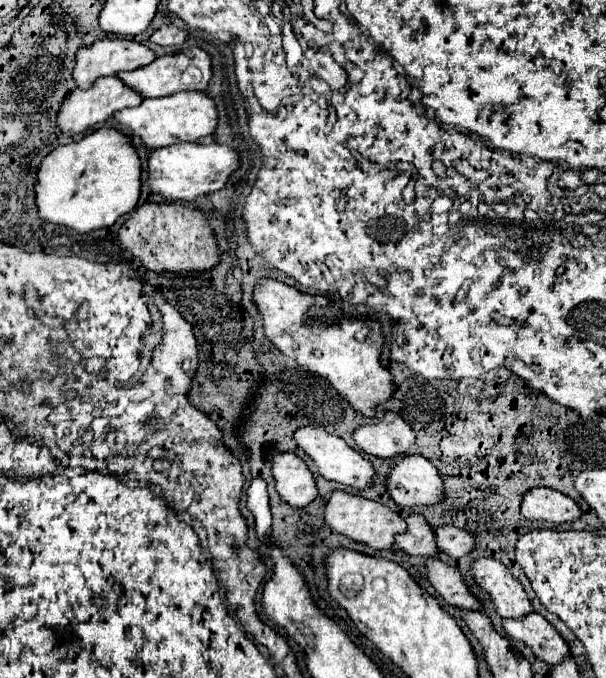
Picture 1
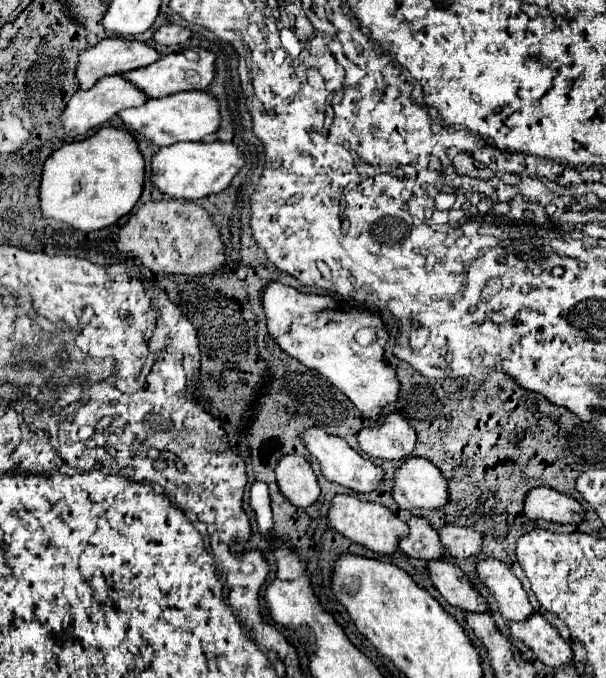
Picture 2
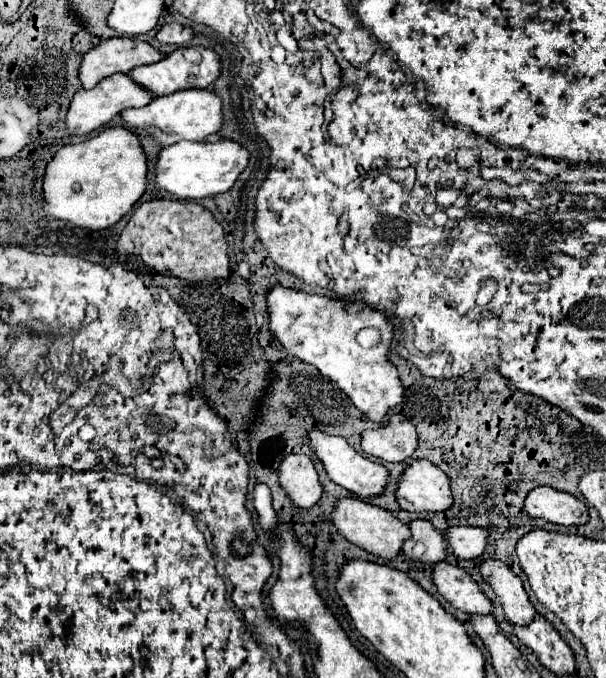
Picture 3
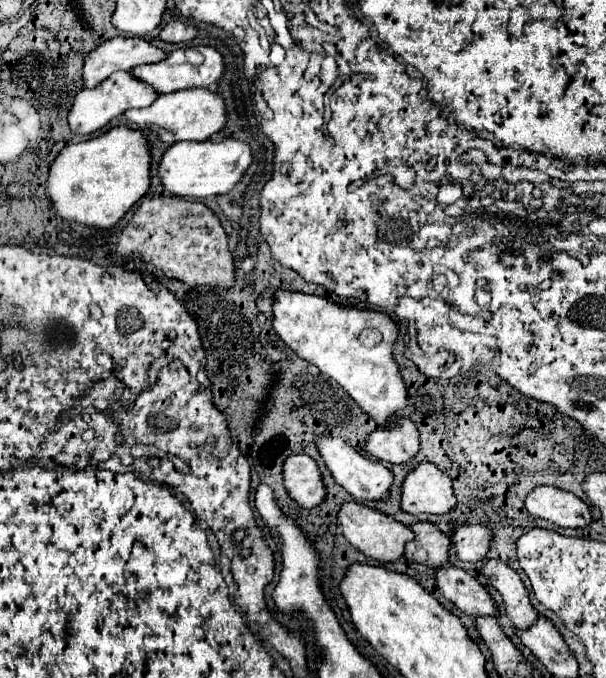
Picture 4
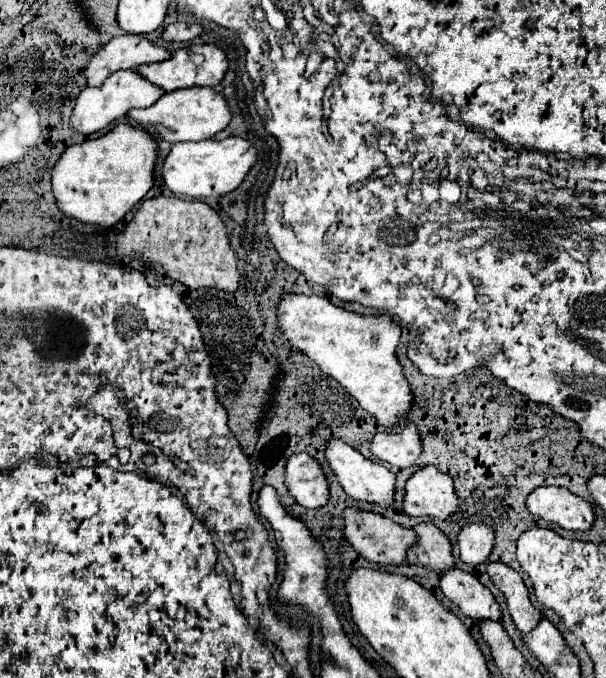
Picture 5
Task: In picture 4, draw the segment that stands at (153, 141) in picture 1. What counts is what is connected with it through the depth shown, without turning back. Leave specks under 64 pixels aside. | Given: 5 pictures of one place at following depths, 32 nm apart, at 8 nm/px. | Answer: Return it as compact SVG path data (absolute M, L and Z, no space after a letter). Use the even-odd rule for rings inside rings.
M194 88L194 90L178 90L172 94L160 94L148 108L126 110L124 120L128 126L140 132L156 132L166 146L172 146L180 140L208 140L212 134L220 132L226 124L226 110L224 100L218 92L208 88ZM160 128L160 132L158 132Z

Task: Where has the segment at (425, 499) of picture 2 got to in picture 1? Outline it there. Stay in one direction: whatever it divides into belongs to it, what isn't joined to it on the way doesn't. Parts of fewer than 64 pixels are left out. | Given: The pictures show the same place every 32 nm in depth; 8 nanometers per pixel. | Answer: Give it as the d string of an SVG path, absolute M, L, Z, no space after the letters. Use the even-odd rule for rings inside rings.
M404 456L388 472L386 492L400 506L436 504L442 500L438 470L424 456Z

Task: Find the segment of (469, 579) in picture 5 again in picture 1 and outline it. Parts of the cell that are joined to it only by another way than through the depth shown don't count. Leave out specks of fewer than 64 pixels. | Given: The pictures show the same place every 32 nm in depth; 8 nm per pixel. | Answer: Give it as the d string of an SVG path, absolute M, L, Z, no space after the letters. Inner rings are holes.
M428 558L426 560L426 574L434 590L450 604L466 610L480 610L478 600L472 596L472 592L466 588L460 572L442 562L440 558Z

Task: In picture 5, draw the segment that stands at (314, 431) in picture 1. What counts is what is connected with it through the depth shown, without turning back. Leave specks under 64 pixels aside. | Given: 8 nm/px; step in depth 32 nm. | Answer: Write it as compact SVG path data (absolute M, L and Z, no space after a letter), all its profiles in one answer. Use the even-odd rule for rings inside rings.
M328 440L328 444L324 446L324 456L334 472L334 476L338 478L340 486L346 490L348 496L352 496L354 500L364 500L364 502L376 502L380 506L388 506L394 498L394 480L396 476L380 462L372 462L368 458L364 458L358 450L354 450L352 446L348 446L342 440Z

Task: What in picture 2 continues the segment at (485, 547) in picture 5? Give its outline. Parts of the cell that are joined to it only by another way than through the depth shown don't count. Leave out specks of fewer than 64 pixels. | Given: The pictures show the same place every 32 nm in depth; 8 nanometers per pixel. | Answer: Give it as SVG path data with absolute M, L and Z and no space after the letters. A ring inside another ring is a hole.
M444 526L438 530L442 548L454 556L454 558L468 558L480 552L482 534L470 528L458 528L458 526Z

